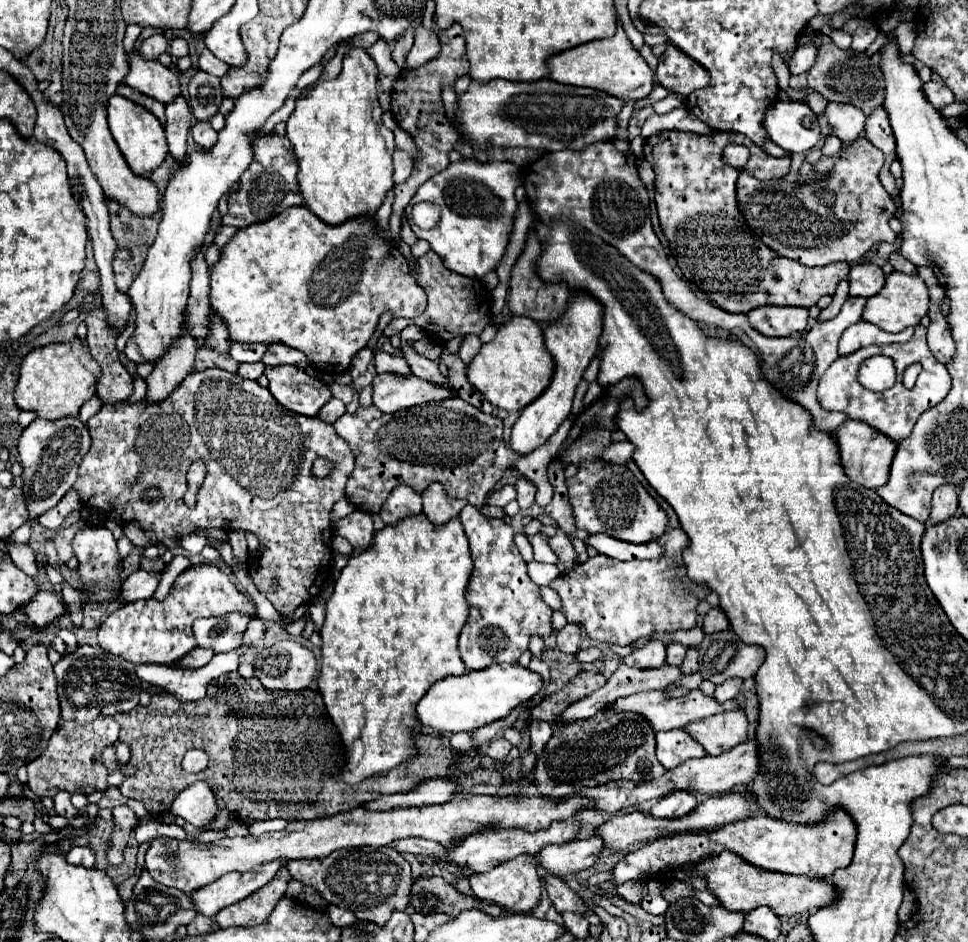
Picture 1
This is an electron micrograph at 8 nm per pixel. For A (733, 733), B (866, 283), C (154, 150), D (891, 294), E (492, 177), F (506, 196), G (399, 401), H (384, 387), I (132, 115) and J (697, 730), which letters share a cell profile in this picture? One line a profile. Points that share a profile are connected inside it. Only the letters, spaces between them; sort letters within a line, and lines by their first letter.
A J
B
C I
D
E F
G H

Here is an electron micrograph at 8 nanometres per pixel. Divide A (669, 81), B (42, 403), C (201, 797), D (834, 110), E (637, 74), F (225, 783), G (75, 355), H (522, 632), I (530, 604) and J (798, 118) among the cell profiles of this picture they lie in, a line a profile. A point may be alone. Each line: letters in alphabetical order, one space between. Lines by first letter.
A
B G
C
D
E
F
H I
J

